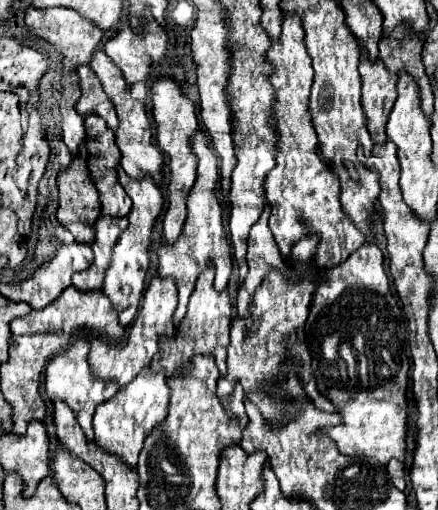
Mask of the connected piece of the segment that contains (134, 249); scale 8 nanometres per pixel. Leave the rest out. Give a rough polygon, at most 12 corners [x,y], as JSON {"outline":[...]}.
{"outline":[[150,178],[118,180],[130,224],[112,250],[102,292],[128,328],[150,268],[164,198]]}

